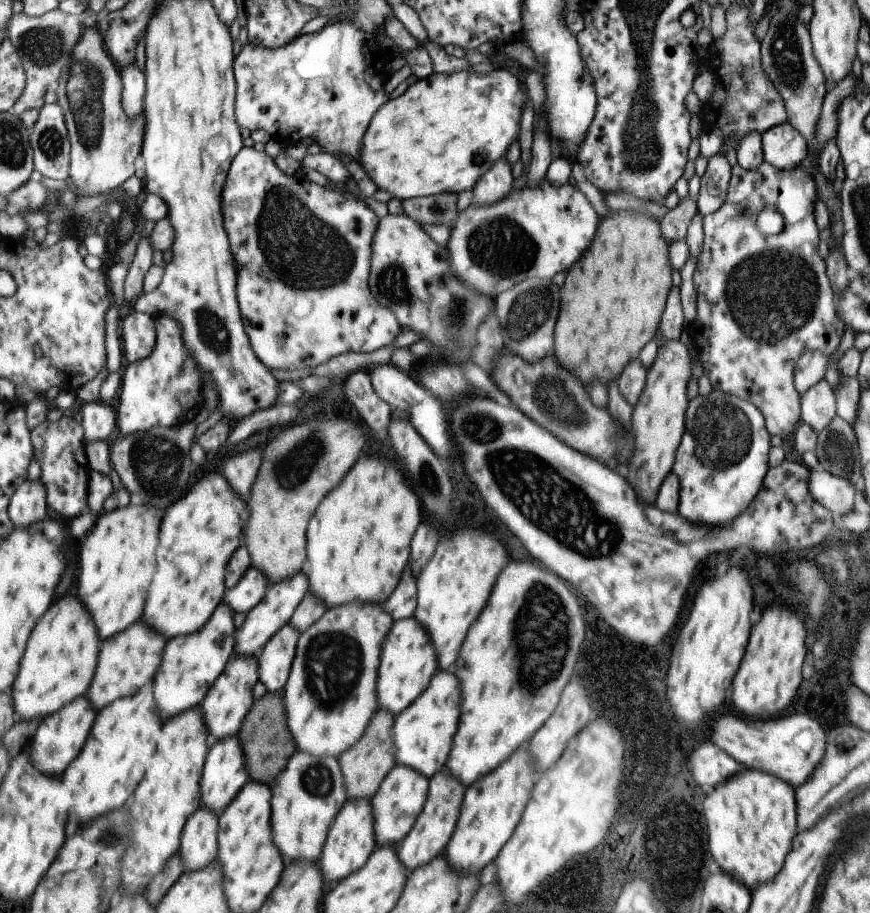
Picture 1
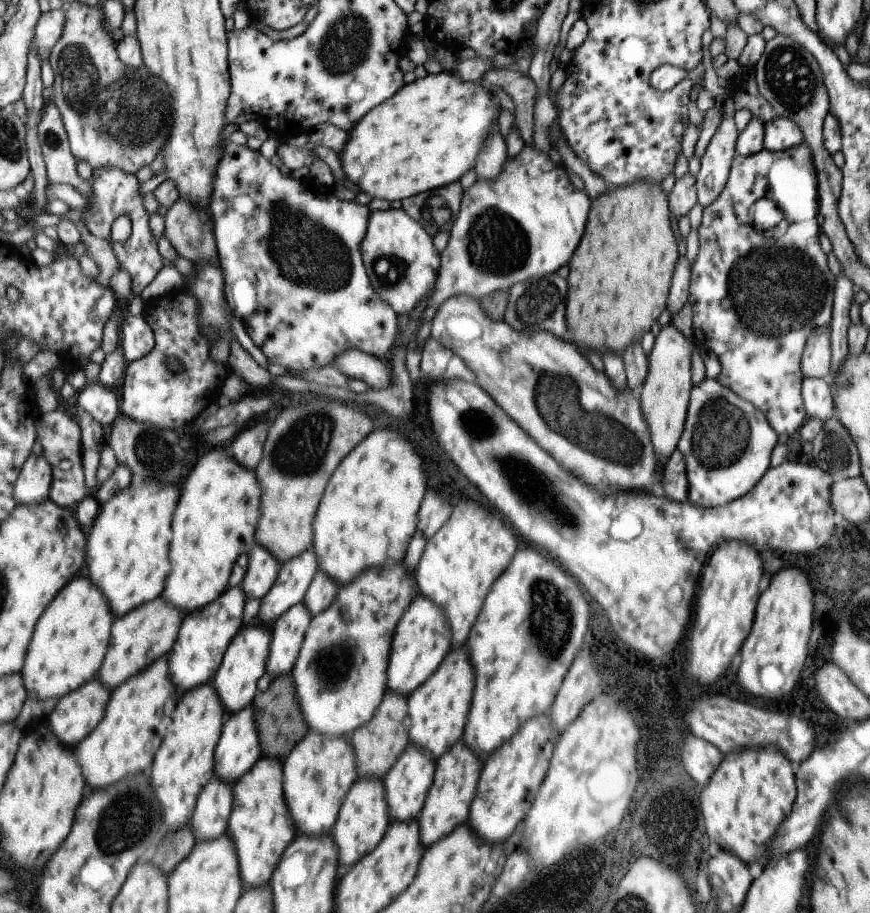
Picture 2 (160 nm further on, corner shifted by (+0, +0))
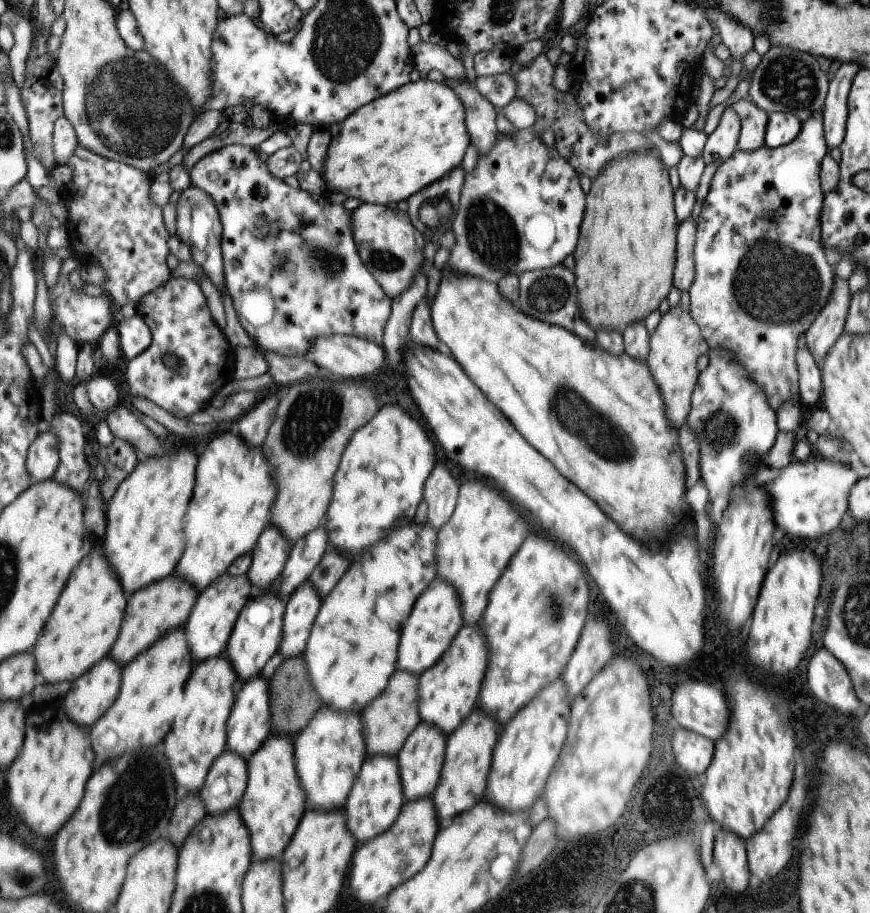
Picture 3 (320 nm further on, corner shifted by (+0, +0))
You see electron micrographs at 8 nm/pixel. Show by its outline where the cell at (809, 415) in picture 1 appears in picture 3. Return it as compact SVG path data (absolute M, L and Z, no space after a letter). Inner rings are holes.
M804 335L798 336L795 362L798 374L798 398L808 408L810 404L815 404L819 400L822 390L819 366L808 351Z

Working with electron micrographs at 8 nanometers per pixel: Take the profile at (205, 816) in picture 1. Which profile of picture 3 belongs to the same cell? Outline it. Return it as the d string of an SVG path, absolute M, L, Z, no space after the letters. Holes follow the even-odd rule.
M235 751L226 752L215 761L201 790L209 815L239 808L248 787L248 761Z

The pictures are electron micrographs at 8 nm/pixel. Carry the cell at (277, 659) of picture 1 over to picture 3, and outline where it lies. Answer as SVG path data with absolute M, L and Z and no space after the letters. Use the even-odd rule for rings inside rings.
M311 580L289 596L279 652L282 658L297 657L306 652L322 602L322 595L312 585Z

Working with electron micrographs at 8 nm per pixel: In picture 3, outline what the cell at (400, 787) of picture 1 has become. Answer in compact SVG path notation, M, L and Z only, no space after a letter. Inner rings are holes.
M422 721L418 728L411 733L398 754L400 773L402 774L407 800L419 801L422 798L433 798L445 766L447 745L448 736L440 728L428 722Z

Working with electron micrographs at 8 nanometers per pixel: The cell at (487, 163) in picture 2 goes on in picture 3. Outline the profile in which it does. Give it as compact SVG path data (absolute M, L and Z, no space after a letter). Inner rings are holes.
M467 79L448 82L466 106L466 123L472 145L486 155L497 144L501 135L496 106L479 92L478 86Z

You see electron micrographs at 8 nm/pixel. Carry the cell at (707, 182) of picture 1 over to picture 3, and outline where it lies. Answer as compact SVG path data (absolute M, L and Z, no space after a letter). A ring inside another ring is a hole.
M727 107L720 115L716 128L706 135L700 154L705 165L713 160L719 160L719 163L722 163L731 156L736 148L739 129L740 118L738 114L731 107Z

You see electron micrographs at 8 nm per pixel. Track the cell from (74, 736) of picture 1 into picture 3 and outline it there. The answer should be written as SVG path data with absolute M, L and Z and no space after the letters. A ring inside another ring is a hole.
M105 658L73 684L65 708L79 726L95 724L115 704L121 694L121 672L113 658Z

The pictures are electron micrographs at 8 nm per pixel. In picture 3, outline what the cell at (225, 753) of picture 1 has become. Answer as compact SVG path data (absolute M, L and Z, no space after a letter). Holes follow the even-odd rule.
M262 675L254 676L242 683L237 692L234 710L227 725L228 748L240 754L245 760L254 756L261 749L274 730L271 708L270 679Z

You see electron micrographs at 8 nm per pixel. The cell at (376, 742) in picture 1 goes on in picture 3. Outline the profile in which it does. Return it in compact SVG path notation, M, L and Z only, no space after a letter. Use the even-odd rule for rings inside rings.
M398 669L397 672L391 677L390 684L386 688L381 697L376 698L367 708L362 712L366 724L365 736L366 745L368 746L369 756L386 755L398 756L406 740L411 736L411 733L423 721L420 715L420 676L418 674Z

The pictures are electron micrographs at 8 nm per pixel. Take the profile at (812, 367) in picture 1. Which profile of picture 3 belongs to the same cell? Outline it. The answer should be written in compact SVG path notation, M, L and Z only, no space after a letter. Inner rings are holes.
M835 270L833 272L834 281L829 296L803 334L808 351L817 366L820 366L823 355L844 330L844 320L850 303L847 281L837 277Z

